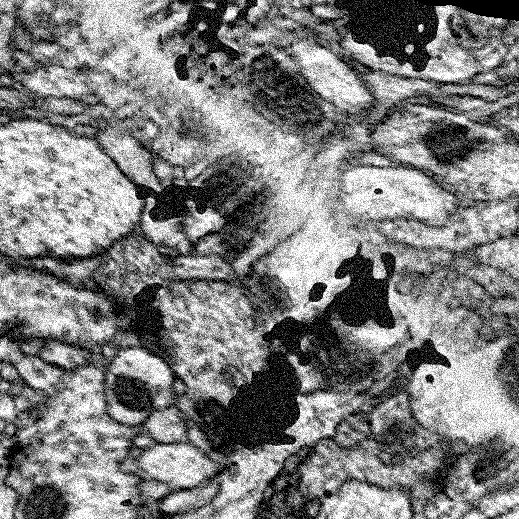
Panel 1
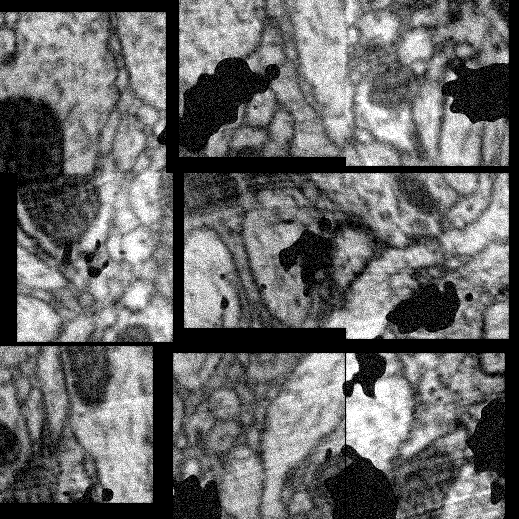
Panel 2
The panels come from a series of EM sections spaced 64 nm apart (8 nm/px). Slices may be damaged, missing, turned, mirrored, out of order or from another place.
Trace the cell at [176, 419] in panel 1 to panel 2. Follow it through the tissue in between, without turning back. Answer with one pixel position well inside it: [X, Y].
[427, 113]

